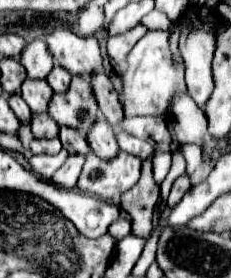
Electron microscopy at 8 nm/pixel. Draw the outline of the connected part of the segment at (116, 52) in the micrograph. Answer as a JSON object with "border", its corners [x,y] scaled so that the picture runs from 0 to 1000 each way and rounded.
{"border":[[[589,90],[580,104],[528,119],[528,126],[476,126],[468,133],[468,198],[502,219],[502,227],[537,227],[563,176],[615,140],[615,126],[641,104],[623,90]]]}

